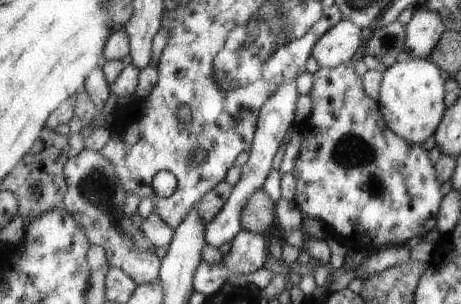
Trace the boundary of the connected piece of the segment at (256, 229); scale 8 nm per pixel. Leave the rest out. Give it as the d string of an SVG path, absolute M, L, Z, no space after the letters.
M260 187L249 196L248 204L241 212L242 229L253 233L267 232L275 218L275 202L267 192Z

